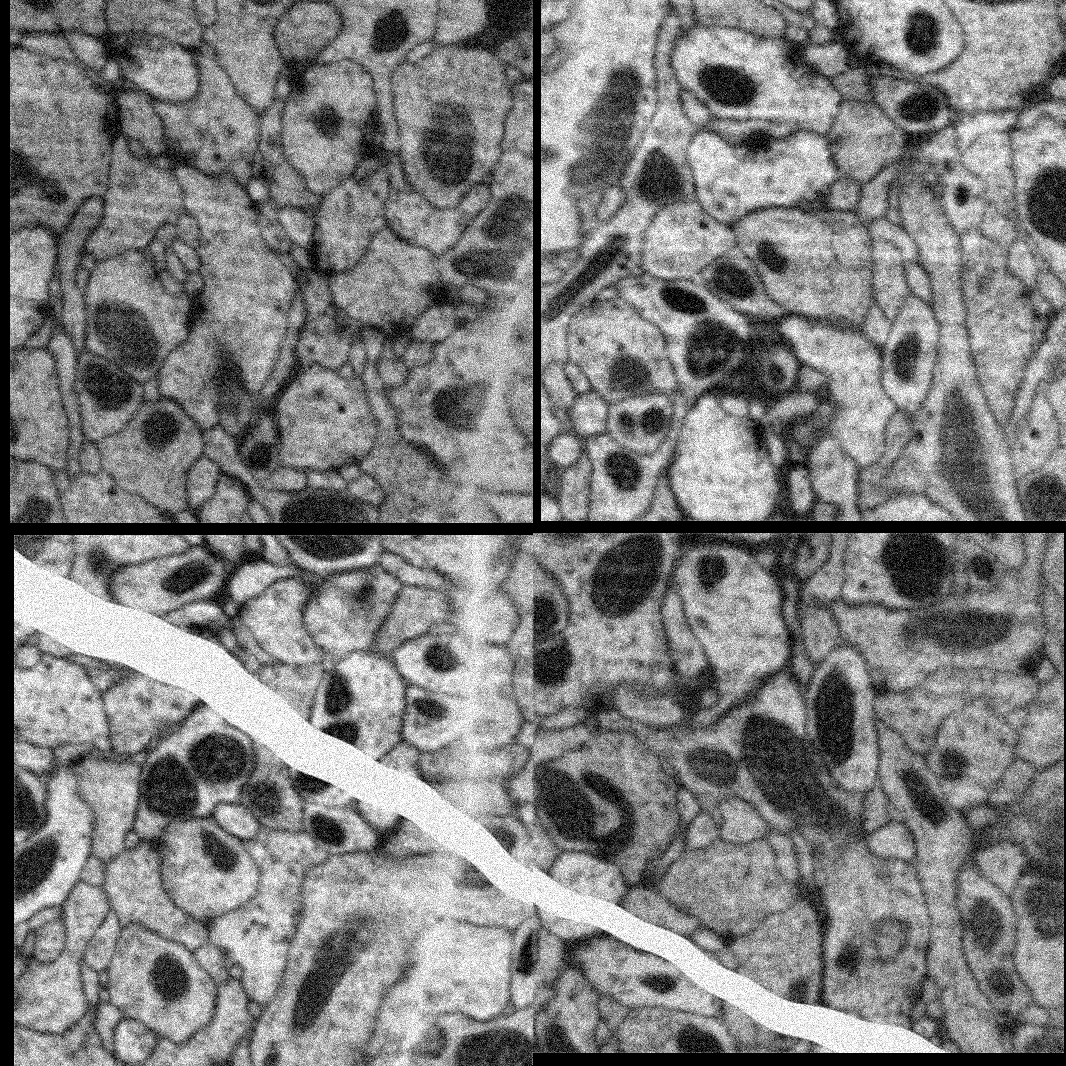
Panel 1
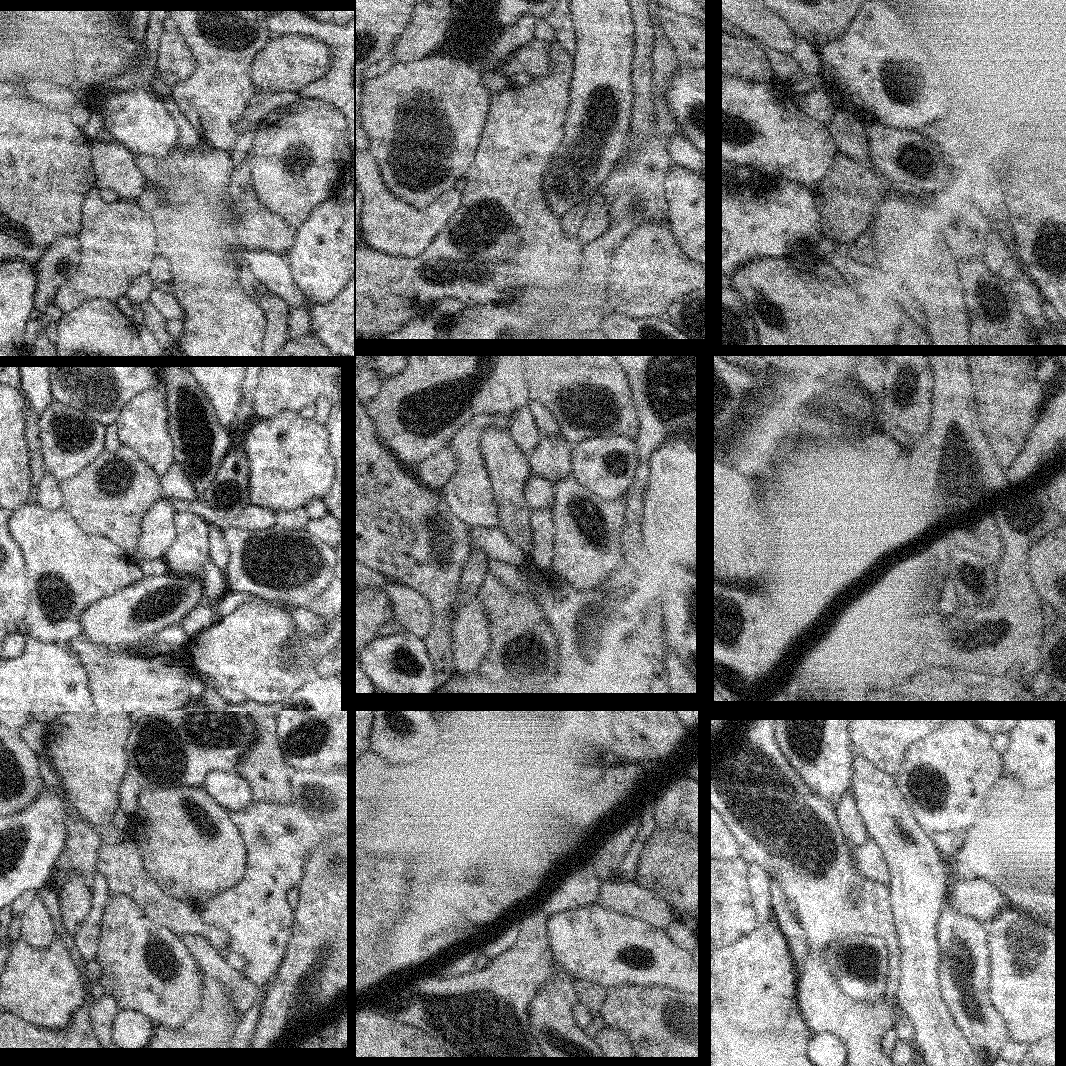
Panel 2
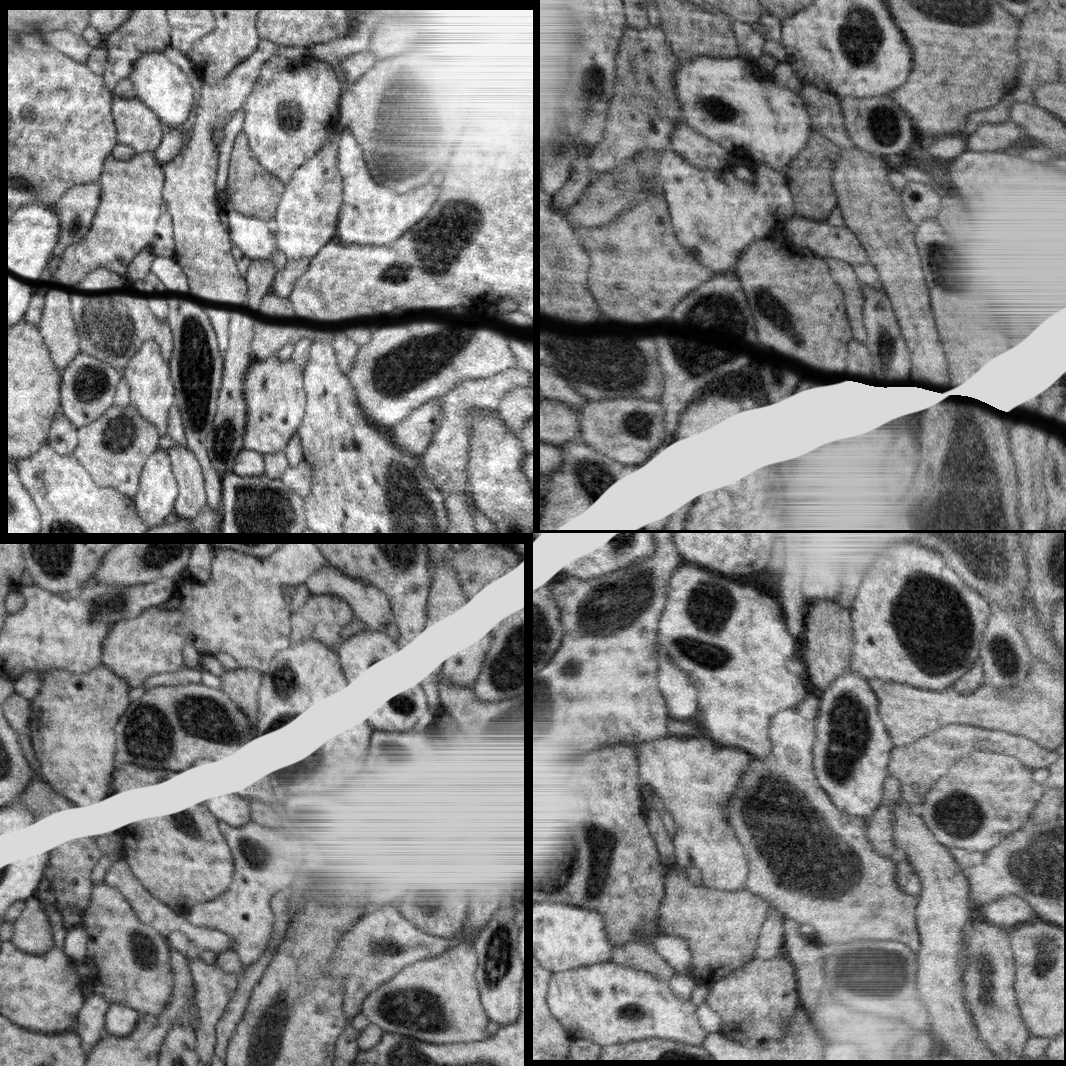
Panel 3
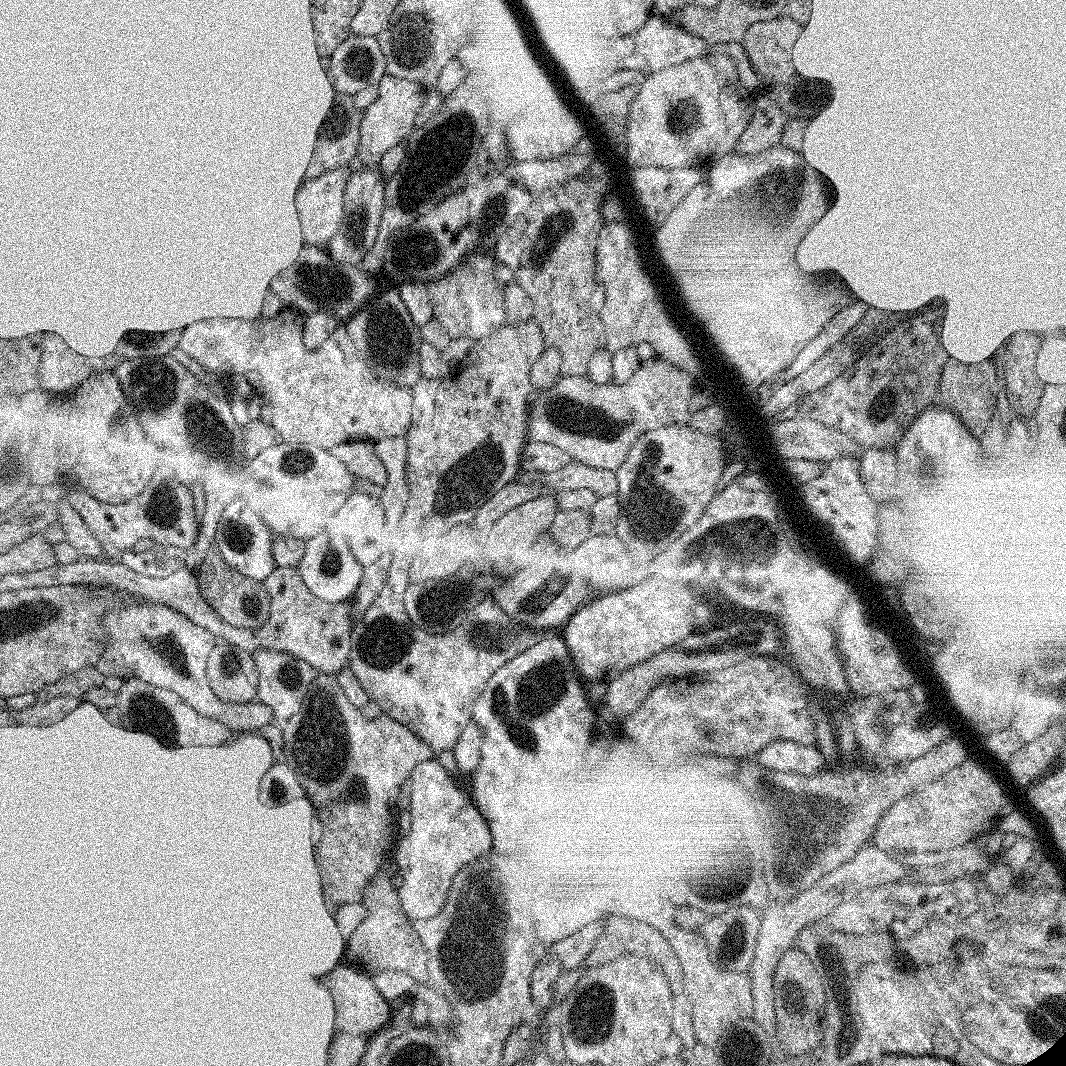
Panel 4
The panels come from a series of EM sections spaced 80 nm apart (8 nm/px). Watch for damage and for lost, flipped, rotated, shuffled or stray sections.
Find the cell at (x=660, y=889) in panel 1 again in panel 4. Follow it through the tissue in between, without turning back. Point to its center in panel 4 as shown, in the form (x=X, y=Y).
(x=387, y=939)

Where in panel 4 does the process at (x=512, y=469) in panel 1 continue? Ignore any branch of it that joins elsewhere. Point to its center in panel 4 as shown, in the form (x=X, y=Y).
(x=573, y=476)

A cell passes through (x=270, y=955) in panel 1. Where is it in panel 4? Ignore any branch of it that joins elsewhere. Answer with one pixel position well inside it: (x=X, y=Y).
(x=164, y=513)

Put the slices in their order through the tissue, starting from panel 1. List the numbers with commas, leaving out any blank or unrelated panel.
1, 2, 3, 4

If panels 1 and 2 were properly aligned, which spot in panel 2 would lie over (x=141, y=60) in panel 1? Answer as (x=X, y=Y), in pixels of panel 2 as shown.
(x=110, y=108)

